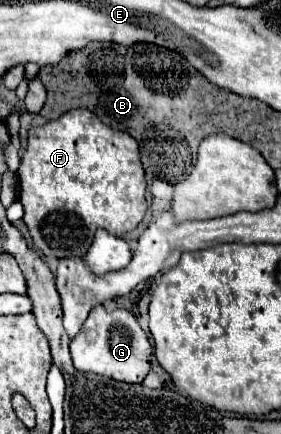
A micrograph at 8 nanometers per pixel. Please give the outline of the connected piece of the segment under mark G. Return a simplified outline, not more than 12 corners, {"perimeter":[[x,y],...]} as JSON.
{"perimeter":[[102,305],[70,343],[78,371],[142,383],[152,345],[126,309]]}

